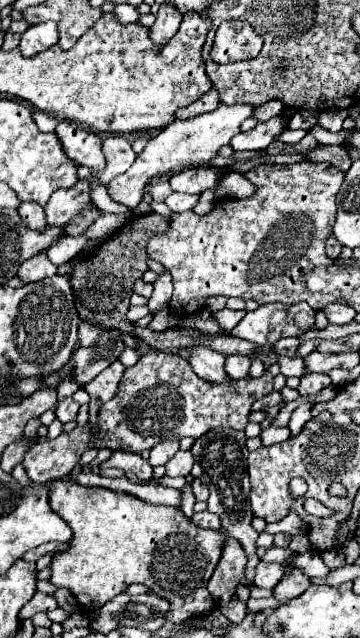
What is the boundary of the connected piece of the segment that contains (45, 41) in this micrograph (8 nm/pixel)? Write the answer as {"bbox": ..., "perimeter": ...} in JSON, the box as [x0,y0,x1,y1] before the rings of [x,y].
{"bbox":[19,21,59,57],"perimeter":[[[49,21],[49,23],[41,23],[41,25],[31,25],[23,33],[19,49],[25,57],[33,57],[33,55],[39,55],[45,49],[57,45],[57,41],[59,41],[57,25],[53,21]]]}

